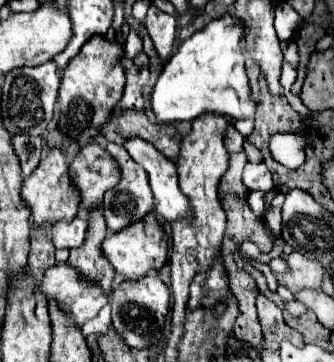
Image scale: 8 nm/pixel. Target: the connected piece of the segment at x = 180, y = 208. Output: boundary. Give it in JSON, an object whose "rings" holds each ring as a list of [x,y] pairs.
{"rings":[[[130,139],[124,149],[148,173],[156,211],[162,213],[166,221],[190,219],[190,201],[178,187],[176,165],[144,139]]]}

